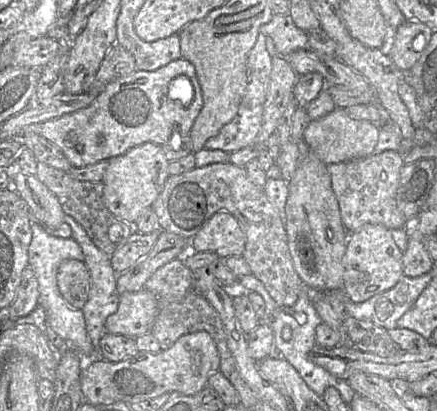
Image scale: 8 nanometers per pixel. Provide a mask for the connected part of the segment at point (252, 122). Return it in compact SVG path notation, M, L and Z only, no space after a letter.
M259 33L257 41L248 55L248 85L236 116L228 124L224 125L216 136L208 139L204 148L222 150L230 154L255 143L256 137L262 127L264 103L266 101L273 64L273 57L271 57L266 48L266 37L264 34Z

